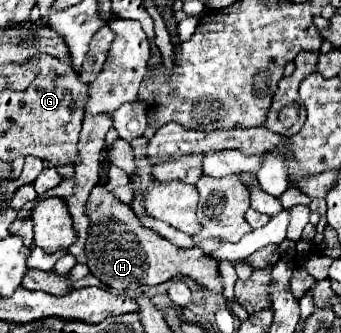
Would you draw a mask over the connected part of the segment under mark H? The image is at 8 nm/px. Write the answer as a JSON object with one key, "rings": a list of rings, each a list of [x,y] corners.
{"rings":[[[98,184],[88,200],[86,216],[90,218],[86,238],[86,258],[90,272],[112,290],[138,290],[142,286],[156,286],[172,278],[186,276],[200,284],[204,290],[222,294],[222,280],[218,274],[218,262],[204,254],[200,248],[178,248],[172,242],[160,238],[156,232],[144,228],[132,208],[114,198],[106,186]]]}

